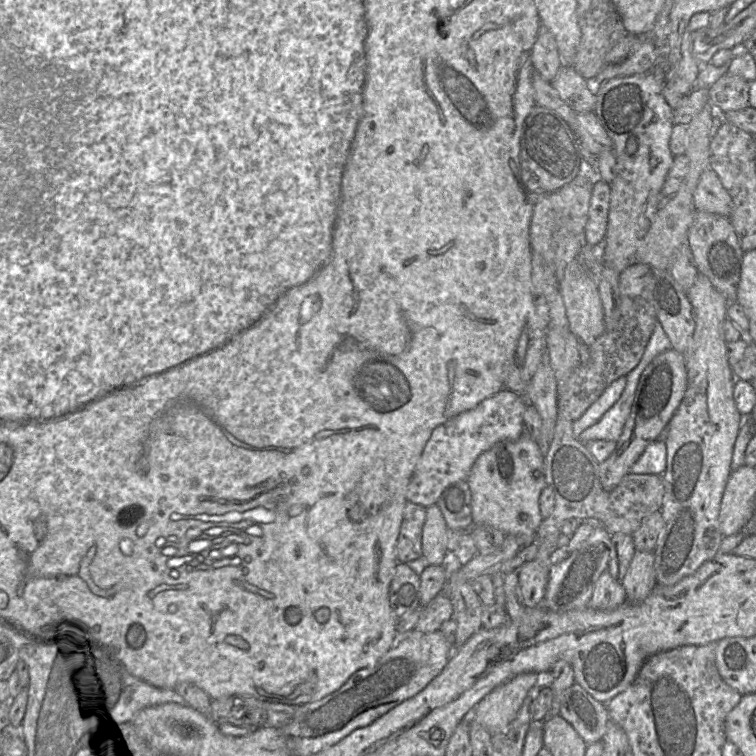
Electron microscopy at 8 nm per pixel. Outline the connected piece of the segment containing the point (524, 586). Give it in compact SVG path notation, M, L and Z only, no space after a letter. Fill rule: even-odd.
M536 559L524 563L518 569L519 585L525 607L541 605L549 580L550 565Z

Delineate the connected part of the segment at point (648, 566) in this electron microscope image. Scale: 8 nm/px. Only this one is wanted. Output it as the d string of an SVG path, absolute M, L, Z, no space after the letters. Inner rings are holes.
M654 551L634 553L628 571L622 581L626 601L639 603L645 600L656 585Z

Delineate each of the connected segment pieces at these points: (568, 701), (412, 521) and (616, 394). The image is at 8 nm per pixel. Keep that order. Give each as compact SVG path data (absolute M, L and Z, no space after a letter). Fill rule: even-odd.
M576 683L561 695L559 716L576 731L587 746L601 741L609 721L606 706Z
M407 501L397 542L397 559L407 564L422 557L422 530L426 508Z
M626 376L612 382L602 395L584 412L584 414L573 422L573 433L578 437L585 429L596 424L602 416L620 398L626 385Z

